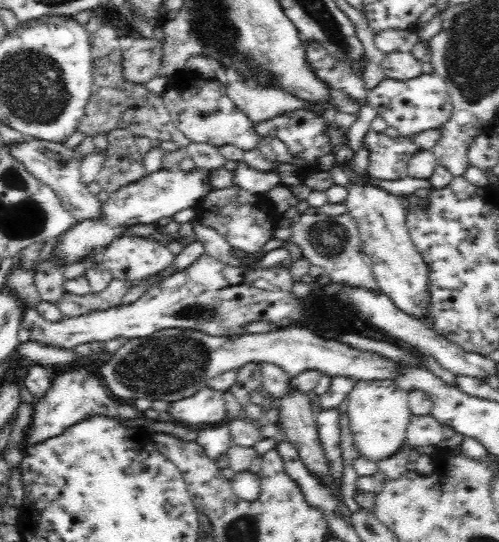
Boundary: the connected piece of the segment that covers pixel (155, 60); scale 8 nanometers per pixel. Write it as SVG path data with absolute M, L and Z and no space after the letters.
M134 35L131 48L123 52L123 78L130 83L148 83L157 76L162 63L162 41L156 38L138 38Z

